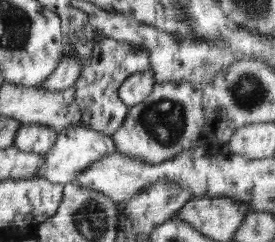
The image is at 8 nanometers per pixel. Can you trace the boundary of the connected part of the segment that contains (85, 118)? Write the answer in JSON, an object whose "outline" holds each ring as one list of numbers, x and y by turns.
{"outline":[[96,37,91,56,84,61,83,69,74,84,75,101,80,109,80,125,111,137,122,126,126,116,117,88,127,76,146,70,150,70,149,54,143,48,113,38]]}

